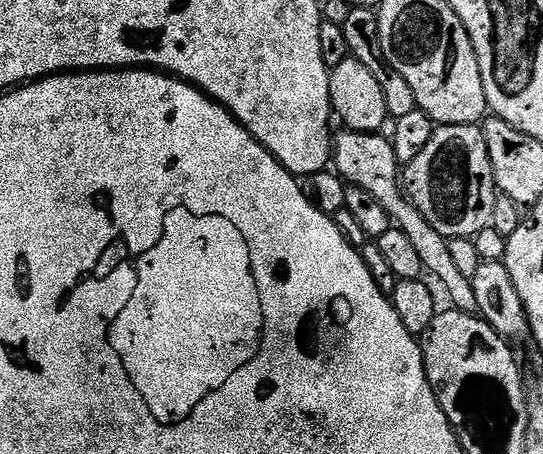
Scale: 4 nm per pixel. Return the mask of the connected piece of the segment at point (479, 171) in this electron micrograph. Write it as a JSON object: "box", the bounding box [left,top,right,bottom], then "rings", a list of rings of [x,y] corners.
{"box":[403,125,498,239],"rings":[[[437,125],[428,141],[427,147],[423,147],[422,153],[416,159],[411,159],[409,165],[403,169],[403,188],[410,201],[413,202],[415,208],[421,212],[423,219],[427,219],[427,223],[431,223],[431,227],[435,227],[435,231],[439,231],[439,235],[444,237],[468,237],[472,239],[479,231],[490,228],[491,211],[495,211],[495,199],[498,195],[497,184],[493,178],[493,168],[491,167],[491,155],[487,155],[487,143],[485,142],[485,134],[477,125]]]}

